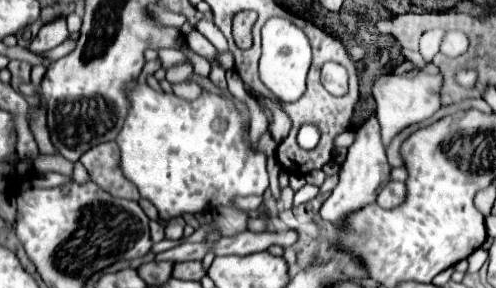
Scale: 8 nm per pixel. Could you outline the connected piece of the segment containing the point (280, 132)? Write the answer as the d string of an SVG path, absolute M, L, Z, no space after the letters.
M254 93L258 99L262 99L268 107L270 107L270 111L272 111L272 115L274 115L274 123L270 125L270 133L272 133L272 139L276 141L276 143L280 143L286 135L288 135L288 131L290 131L290 119L286 117L286 113L282 113L282 109L280 109L280 105L278 103L274 103L274 101L270 101L270 99L264 99L262 95L258 95L258 93Z

